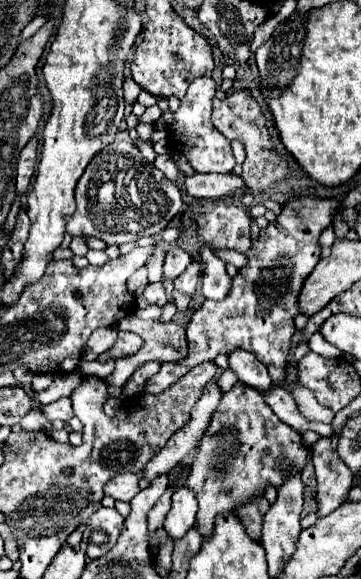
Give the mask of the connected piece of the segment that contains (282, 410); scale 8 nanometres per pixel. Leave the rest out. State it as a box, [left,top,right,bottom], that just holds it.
[262,386,332,438]

